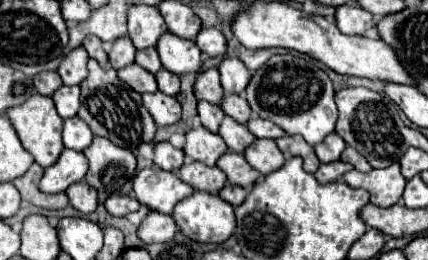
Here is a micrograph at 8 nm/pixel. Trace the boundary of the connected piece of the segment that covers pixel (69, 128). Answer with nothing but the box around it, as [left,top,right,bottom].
[63,116,93,152]

